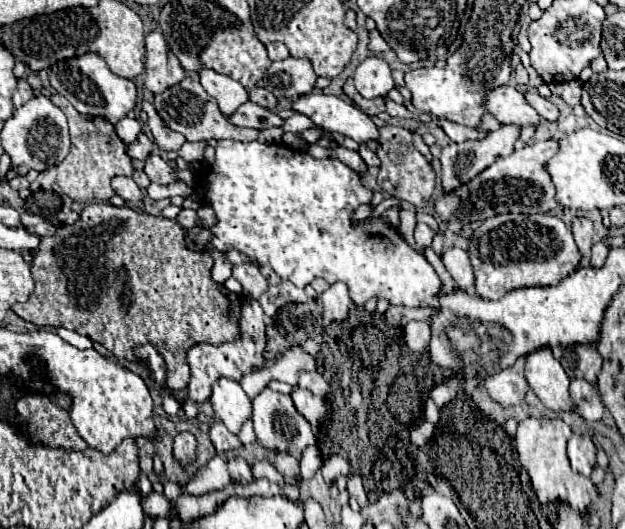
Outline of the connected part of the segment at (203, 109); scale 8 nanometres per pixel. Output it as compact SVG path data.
M186 77L184 81L172 85L170 89L154 95L154 107L164 121L164 127L182 133L188 141L200 141L200 139L236 139L236 141L254 141L258 139L256 129L236 127L228 121L228 117L222 115L218 109L218 103L204 91L200 81L196 77Z

